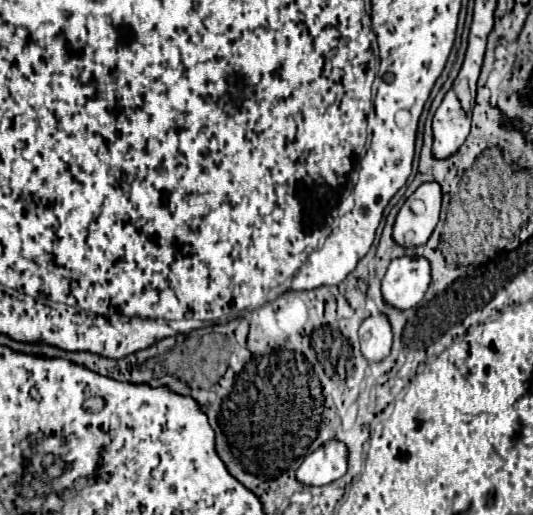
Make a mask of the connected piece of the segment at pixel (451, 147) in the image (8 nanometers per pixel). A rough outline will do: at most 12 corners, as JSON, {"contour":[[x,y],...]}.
{"contour":[[450,90],[434,114],[434,156],[452,156],[470,132],[472,114]]}

